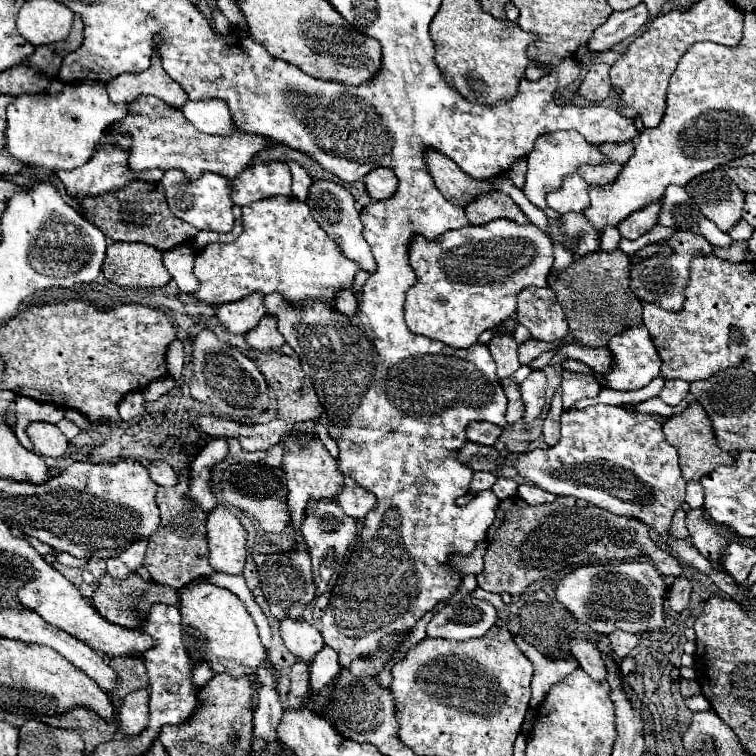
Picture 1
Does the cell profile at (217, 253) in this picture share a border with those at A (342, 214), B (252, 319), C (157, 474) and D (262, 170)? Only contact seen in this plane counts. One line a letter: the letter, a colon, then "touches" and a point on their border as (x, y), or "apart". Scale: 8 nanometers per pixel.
A: touches (330, 237)
B: touches (242, 297)
C: apart
D: touches (265, 198)

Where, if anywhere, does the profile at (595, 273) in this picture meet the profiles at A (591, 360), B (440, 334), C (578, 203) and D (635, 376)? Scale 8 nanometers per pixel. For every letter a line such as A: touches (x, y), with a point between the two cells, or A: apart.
A: touches (586, 345)
B: touches (548, 275)
C: apart
D: touches (621, 332)

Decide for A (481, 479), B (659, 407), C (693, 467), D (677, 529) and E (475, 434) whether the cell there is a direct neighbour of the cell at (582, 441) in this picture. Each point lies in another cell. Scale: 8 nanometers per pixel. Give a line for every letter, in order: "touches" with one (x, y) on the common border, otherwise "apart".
A: touches (484, 470)
B: touches (637, 411)
C: touches (677, 453)
D: touches (669, 526)
E: touches (481, 443)

